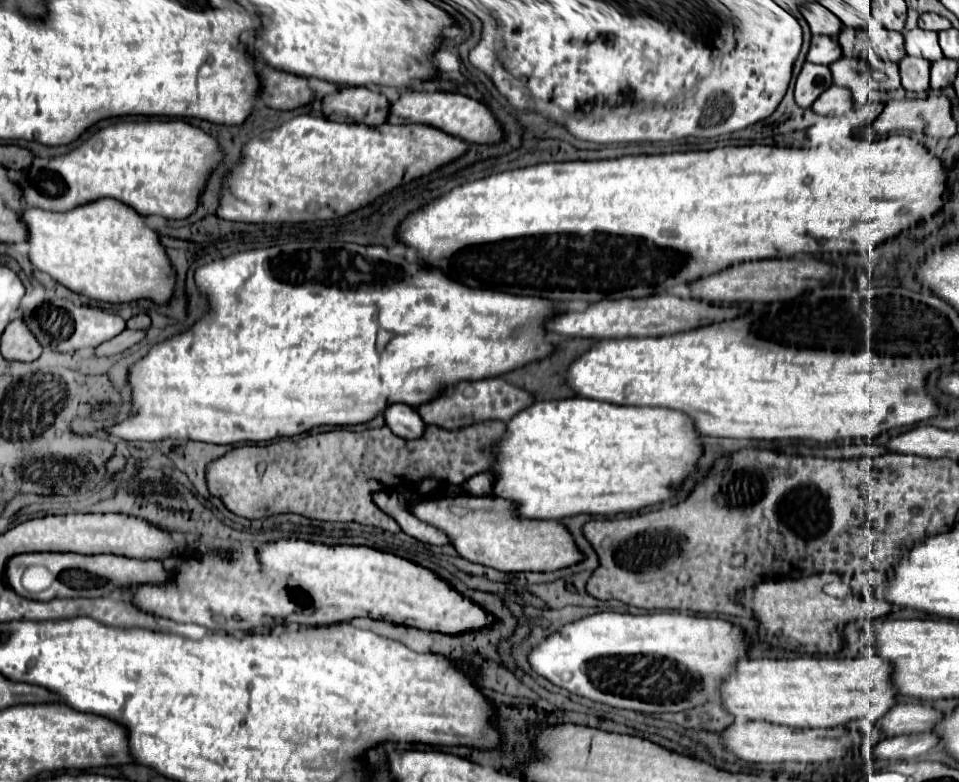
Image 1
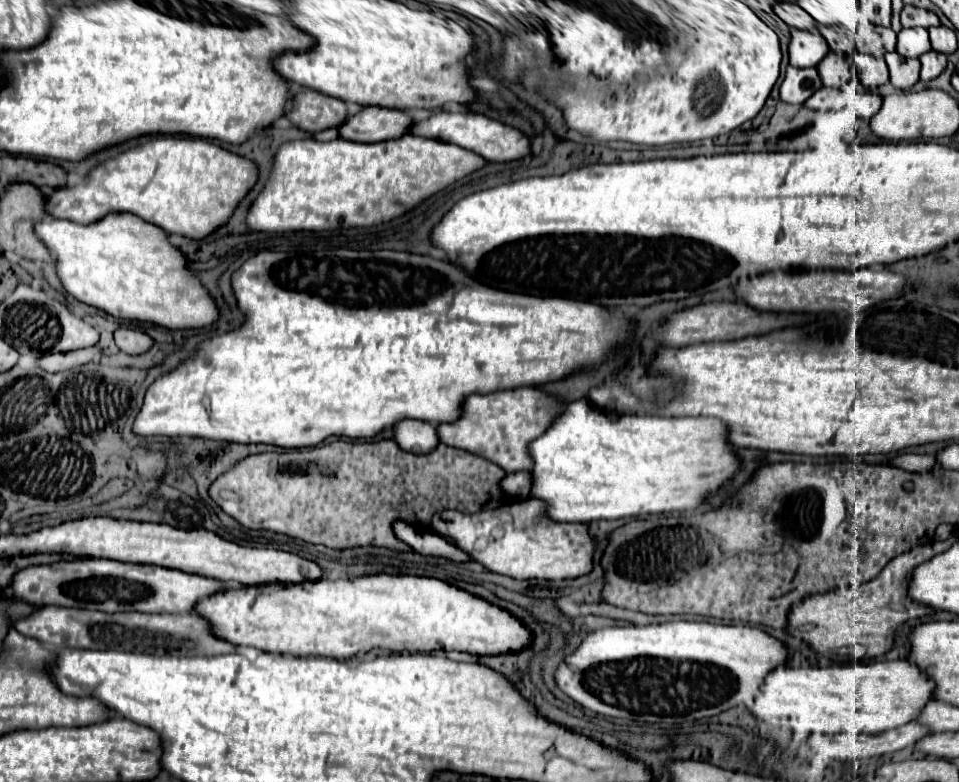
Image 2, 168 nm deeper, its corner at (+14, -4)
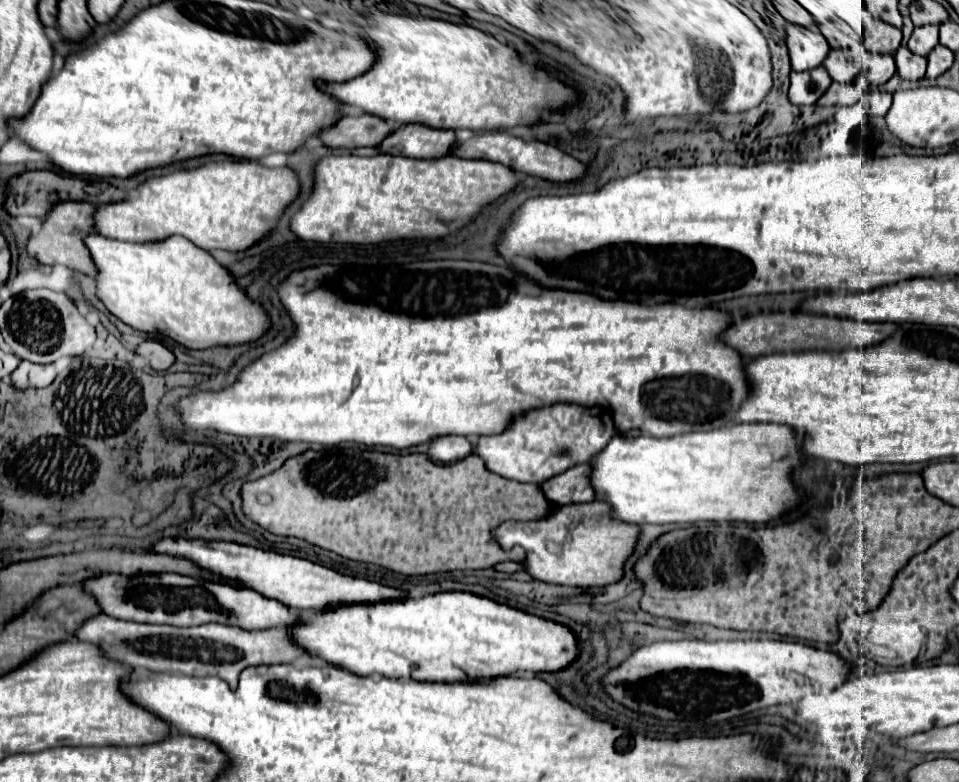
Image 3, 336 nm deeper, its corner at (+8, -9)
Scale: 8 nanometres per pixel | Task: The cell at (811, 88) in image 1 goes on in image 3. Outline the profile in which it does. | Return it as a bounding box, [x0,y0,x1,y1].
[789,66,833,104]

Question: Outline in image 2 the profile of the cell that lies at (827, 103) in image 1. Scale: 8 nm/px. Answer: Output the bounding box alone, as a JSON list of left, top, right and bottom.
[805,87,845,111]

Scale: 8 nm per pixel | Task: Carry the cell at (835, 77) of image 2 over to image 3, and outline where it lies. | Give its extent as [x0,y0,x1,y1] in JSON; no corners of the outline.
[823,50,859,82]

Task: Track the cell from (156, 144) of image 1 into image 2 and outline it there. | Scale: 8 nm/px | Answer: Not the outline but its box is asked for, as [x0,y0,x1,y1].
[45,135,257,239]

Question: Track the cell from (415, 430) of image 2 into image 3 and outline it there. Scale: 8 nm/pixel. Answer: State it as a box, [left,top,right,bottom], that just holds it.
[431,436,471,464]

